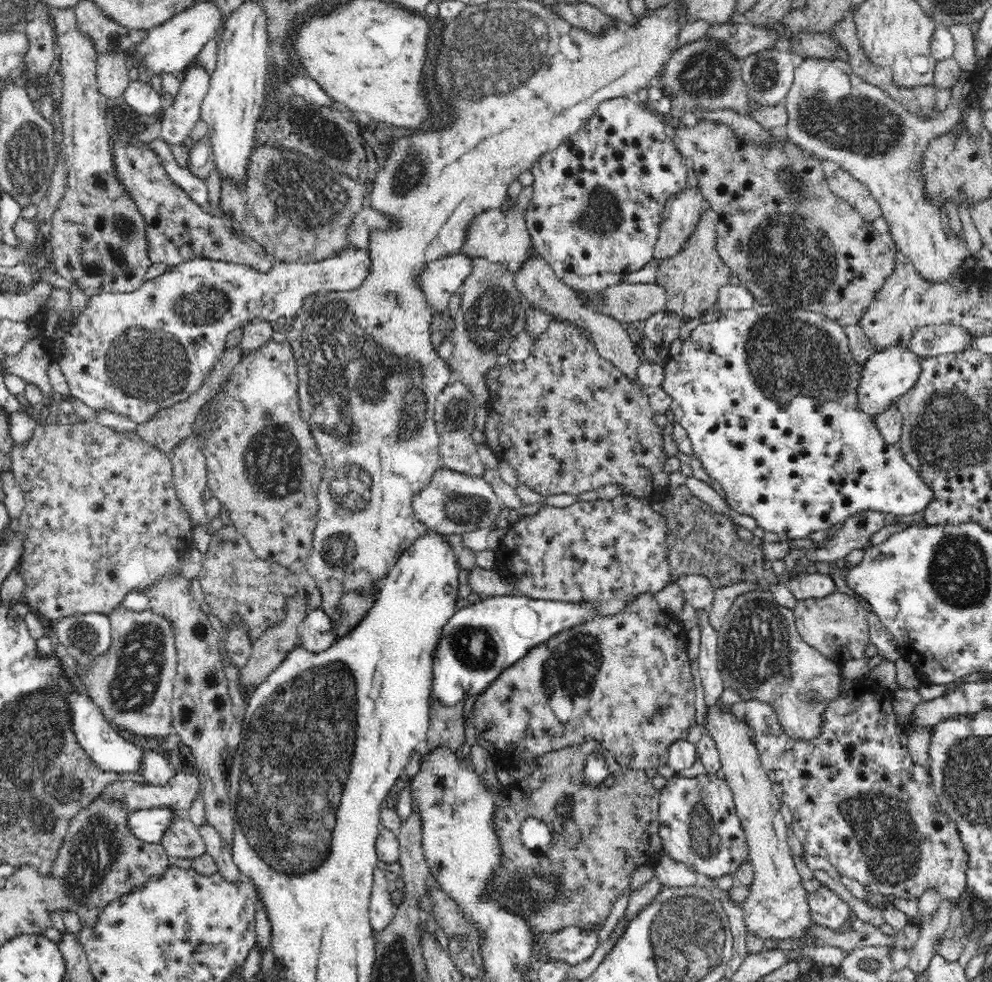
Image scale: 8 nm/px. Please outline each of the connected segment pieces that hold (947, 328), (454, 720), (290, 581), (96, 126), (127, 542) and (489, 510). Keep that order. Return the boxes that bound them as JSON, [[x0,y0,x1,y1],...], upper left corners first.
[[909,325,976,358],[427,702,464,753],[197,524,303,642],[45,7,151,298],[10,419,194,623],[410,468,503,535]]

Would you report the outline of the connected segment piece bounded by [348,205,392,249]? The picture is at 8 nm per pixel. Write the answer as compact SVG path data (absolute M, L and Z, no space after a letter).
M365 205L355 214L352 224L348 226L348 241L350 246L358 249L366 249L369 243L370 233L373 230L384 230L391 226L391 218Z

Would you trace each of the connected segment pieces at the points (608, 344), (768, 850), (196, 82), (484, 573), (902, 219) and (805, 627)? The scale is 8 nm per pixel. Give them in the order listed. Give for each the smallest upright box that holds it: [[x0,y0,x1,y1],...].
[[514,254,652,396],[705,701,824,948],[161,63,209,146],[468,565,515,598],[784,58,972,284],[793,590,871,666]]

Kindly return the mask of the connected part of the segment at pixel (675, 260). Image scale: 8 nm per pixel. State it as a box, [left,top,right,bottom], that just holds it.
[653,208,731,320]

